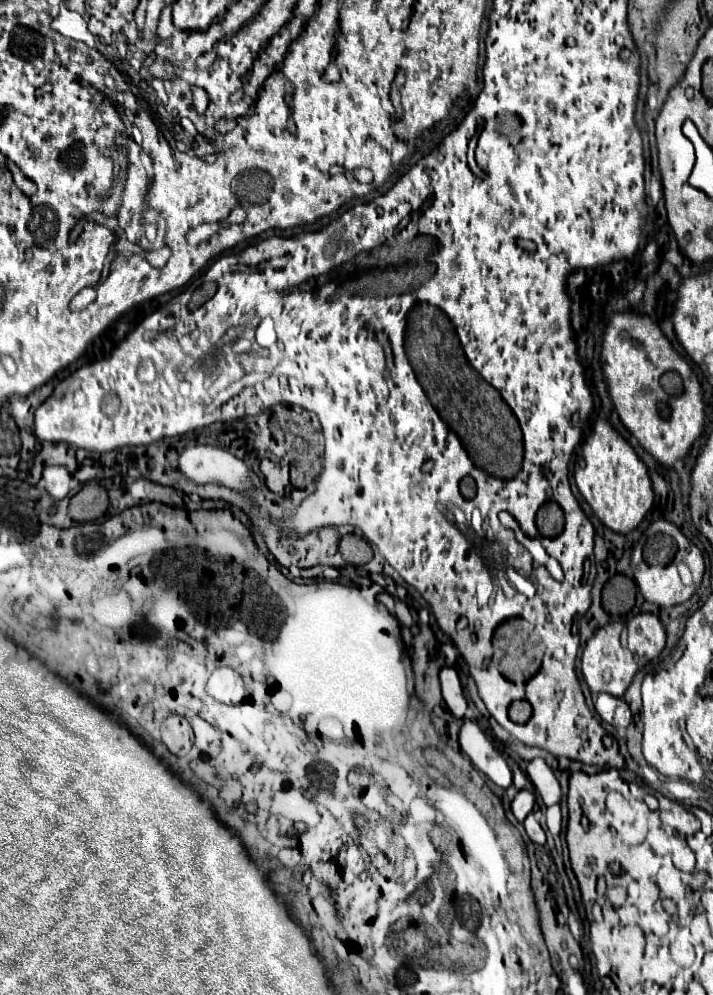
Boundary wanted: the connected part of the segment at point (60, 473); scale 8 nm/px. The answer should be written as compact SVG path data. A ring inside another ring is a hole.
M64 466L46 467L43 470L42 478L46 482L47 489L51 489L51 495L55 499L63 499L71 491L70 485L73 483L73 476Z

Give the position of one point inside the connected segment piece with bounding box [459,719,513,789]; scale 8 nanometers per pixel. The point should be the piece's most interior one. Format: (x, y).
(474, 744)

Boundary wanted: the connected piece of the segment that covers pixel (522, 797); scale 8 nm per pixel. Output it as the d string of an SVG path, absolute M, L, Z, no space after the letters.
M523 789L523 791L519 791L519 793L513 797L513 801L511 801L511 811L513 811L513 815L517 817L517 821L523 821L523 819L531 813L533 805L535 805L535 795Z

